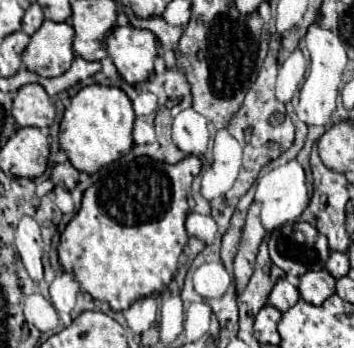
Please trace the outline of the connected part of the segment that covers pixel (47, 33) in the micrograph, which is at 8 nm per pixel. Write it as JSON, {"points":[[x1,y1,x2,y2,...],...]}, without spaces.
{"points":[[43,21,43,25,31,35,27,49,23,51,23,63,29,71,41,77,57,77,71,67,73,53,73,27,69,23]]}

